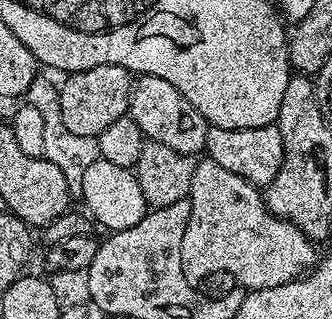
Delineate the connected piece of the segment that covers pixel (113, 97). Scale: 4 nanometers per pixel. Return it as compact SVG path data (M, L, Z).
M118 64L91 66L82 72L68 73L62 80L65 81L60 81L57 101L63 126L67 126L71 134L97 137L103 130L107 130L107 126L111 126L111 122L127 115L135 76L123 66Z

